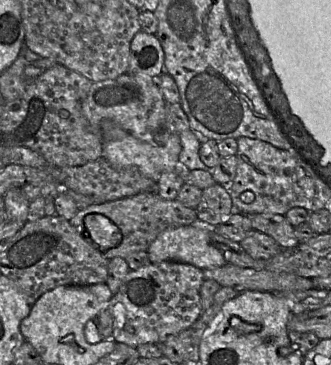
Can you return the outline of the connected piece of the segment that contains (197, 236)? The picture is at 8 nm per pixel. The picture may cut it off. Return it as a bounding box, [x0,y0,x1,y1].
[147,221,227,270]

